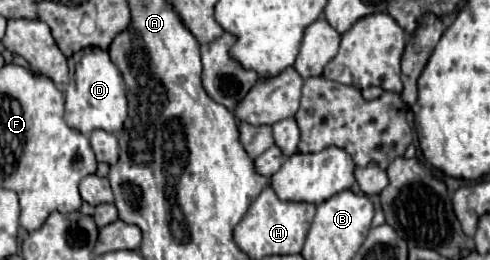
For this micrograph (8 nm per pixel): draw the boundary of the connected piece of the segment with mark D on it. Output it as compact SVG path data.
M99 47L85 49L81 59L75 63L75 71L65 91L67 125L81 131L83 135L89 135L95 129L117 133L123 127L125 119L127 119L127 97L119 69L111 63L107 51Z

